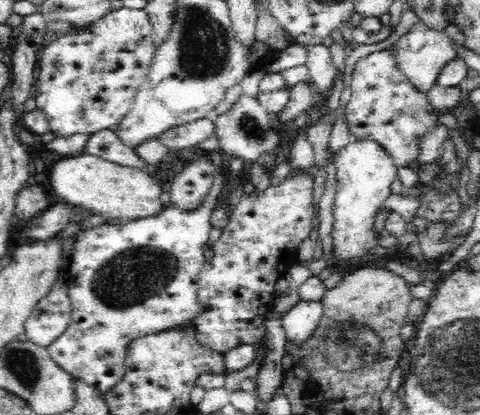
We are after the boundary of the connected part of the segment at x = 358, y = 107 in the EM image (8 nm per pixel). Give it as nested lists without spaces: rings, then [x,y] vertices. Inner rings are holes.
[[[384,49],[372,52],[367,56],[360,58],[353,70],[351,79],[351,96],[348,104],[346,105],[346,124],[352,139],[364,140],[369,138],[377,142],[381,148],[392,157],[396,163],[397,168],[408,167],[410,162],[414,162],[420,156],[420,140],[424,134],[432,132],[434,126],[438,126],[440,122],[438,118],[442,114],[454,112],[456,108],[462,108],[459,102],[447,111],[438,111],[430,105],[427,93],[422,93],[408,81],[408,77],[404,75],[404,71],[398,67],[396,57],[394,57],[394,49]]]

